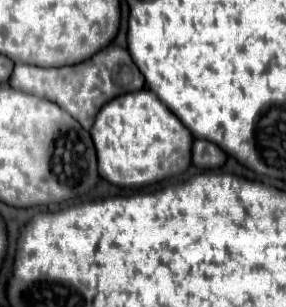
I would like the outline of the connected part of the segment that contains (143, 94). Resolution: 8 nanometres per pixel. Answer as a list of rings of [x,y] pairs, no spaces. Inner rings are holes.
[[[148,89],[134,91],[120,95],[112,101],[108,101],[96,115],[94,125],[90,129],[94,147],[96,147],[96,157],[98,157],[98,173],[106,181],[118,185],[118,187],[142,187],[150,183],[158,183],[162,179],[168,179],[168,175],[178,175],[190,165],[190,149],[192,149],[192,133],[150,93]]]

